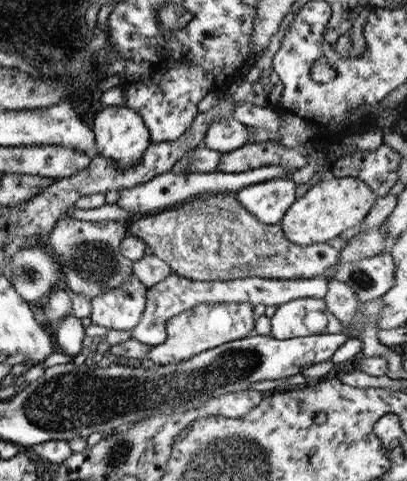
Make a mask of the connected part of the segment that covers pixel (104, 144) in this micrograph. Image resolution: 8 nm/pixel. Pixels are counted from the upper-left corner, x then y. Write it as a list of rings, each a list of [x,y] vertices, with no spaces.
[[[103,106],[96,111],[92,127],[96,155],[104,156],[115,163],[117,170],[127,170],[134,164],[137,165],[139,157],[150,144],[148,130],[144,127],[142,119],[133,109],[123,106]]]

